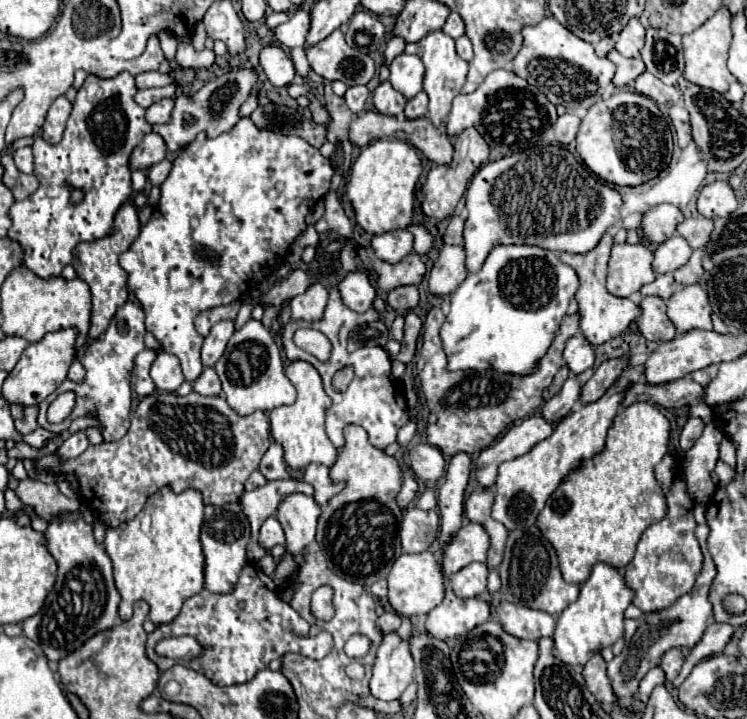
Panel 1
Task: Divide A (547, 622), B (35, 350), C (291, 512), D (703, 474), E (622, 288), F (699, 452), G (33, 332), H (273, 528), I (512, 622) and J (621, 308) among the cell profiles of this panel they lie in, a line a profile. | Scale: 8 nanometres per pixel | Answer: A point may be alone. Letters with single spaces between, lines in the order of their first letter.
A I
B
C
D F
E
G
H
J

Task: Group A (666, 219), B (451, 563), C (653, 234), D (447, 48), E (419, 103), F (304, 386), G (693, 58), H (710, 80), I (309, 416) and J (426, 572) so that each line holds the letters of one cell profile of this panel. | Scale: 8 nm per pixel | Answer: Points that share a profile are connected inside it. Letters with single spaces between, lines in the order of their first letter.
A C
B
D
E
F I
G H
J

